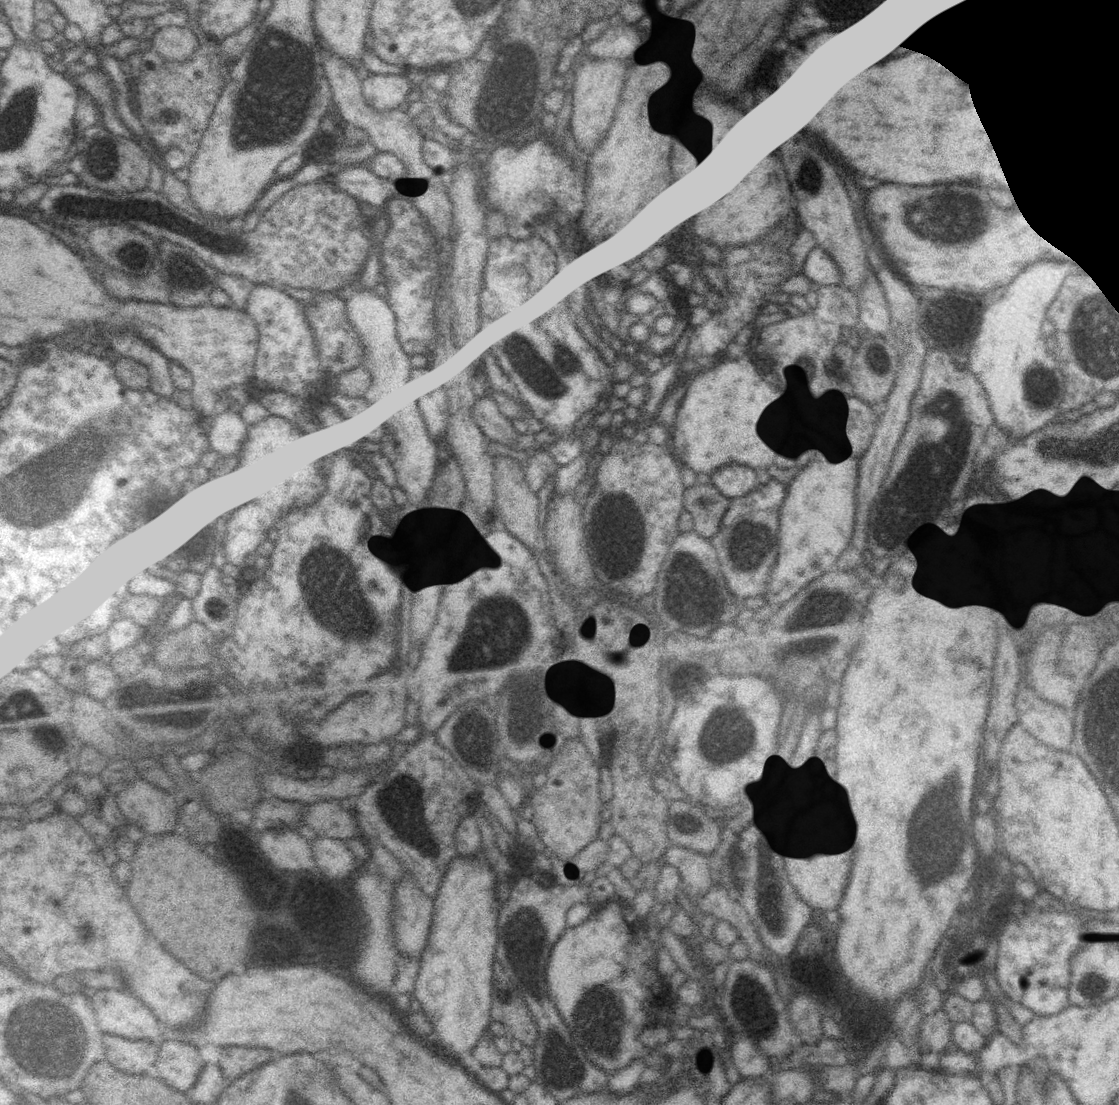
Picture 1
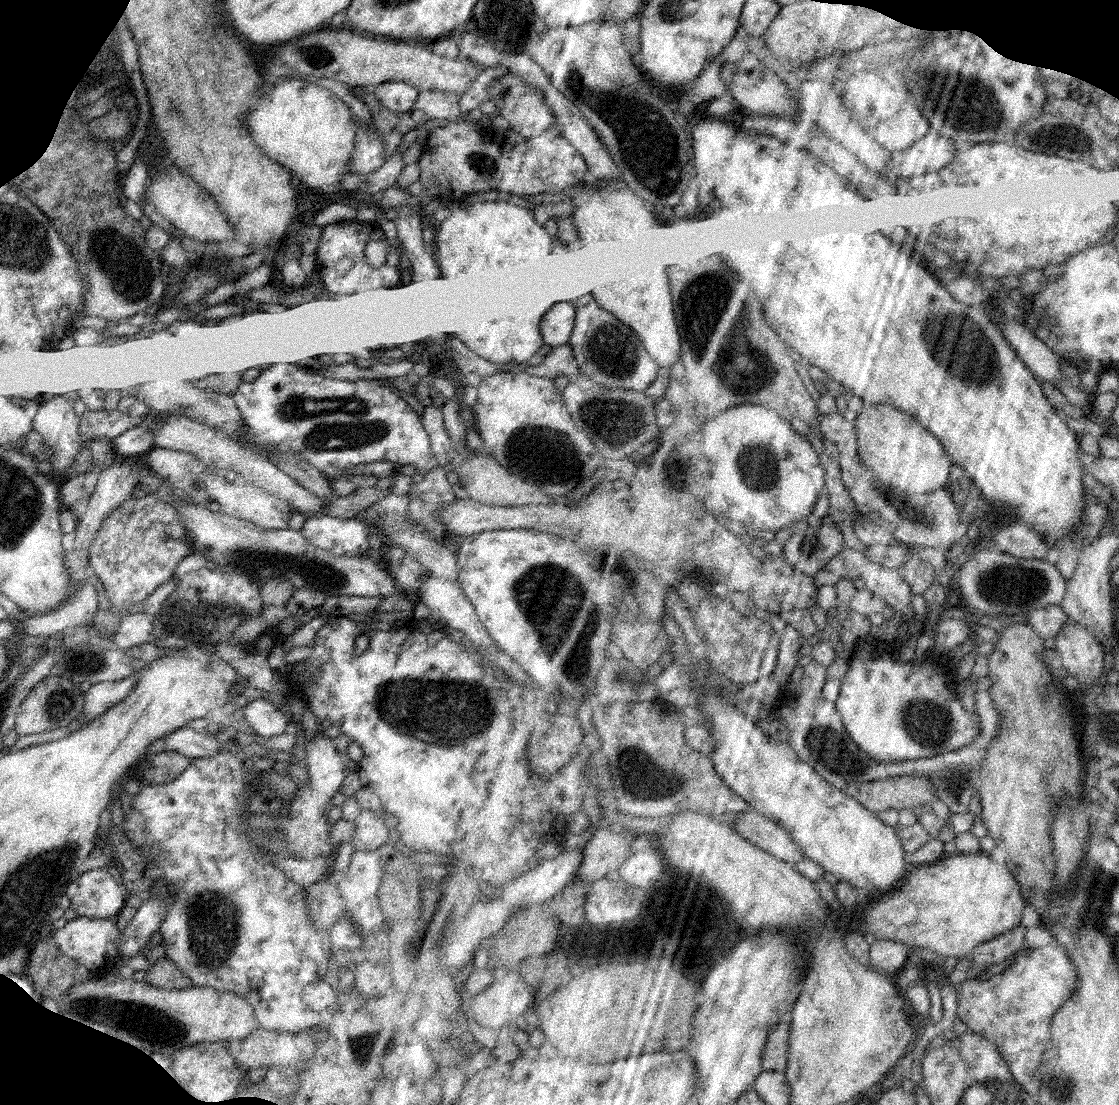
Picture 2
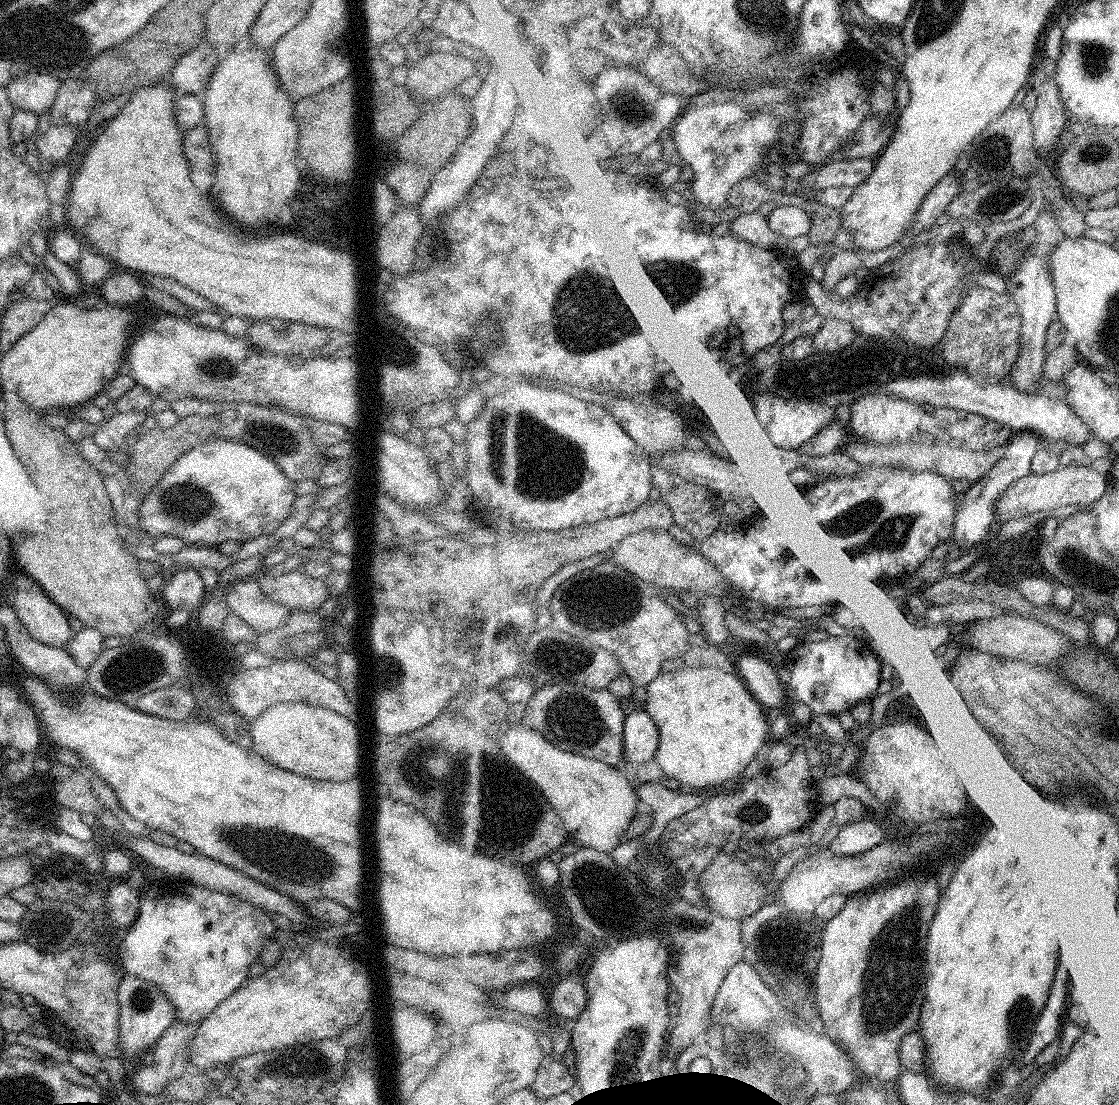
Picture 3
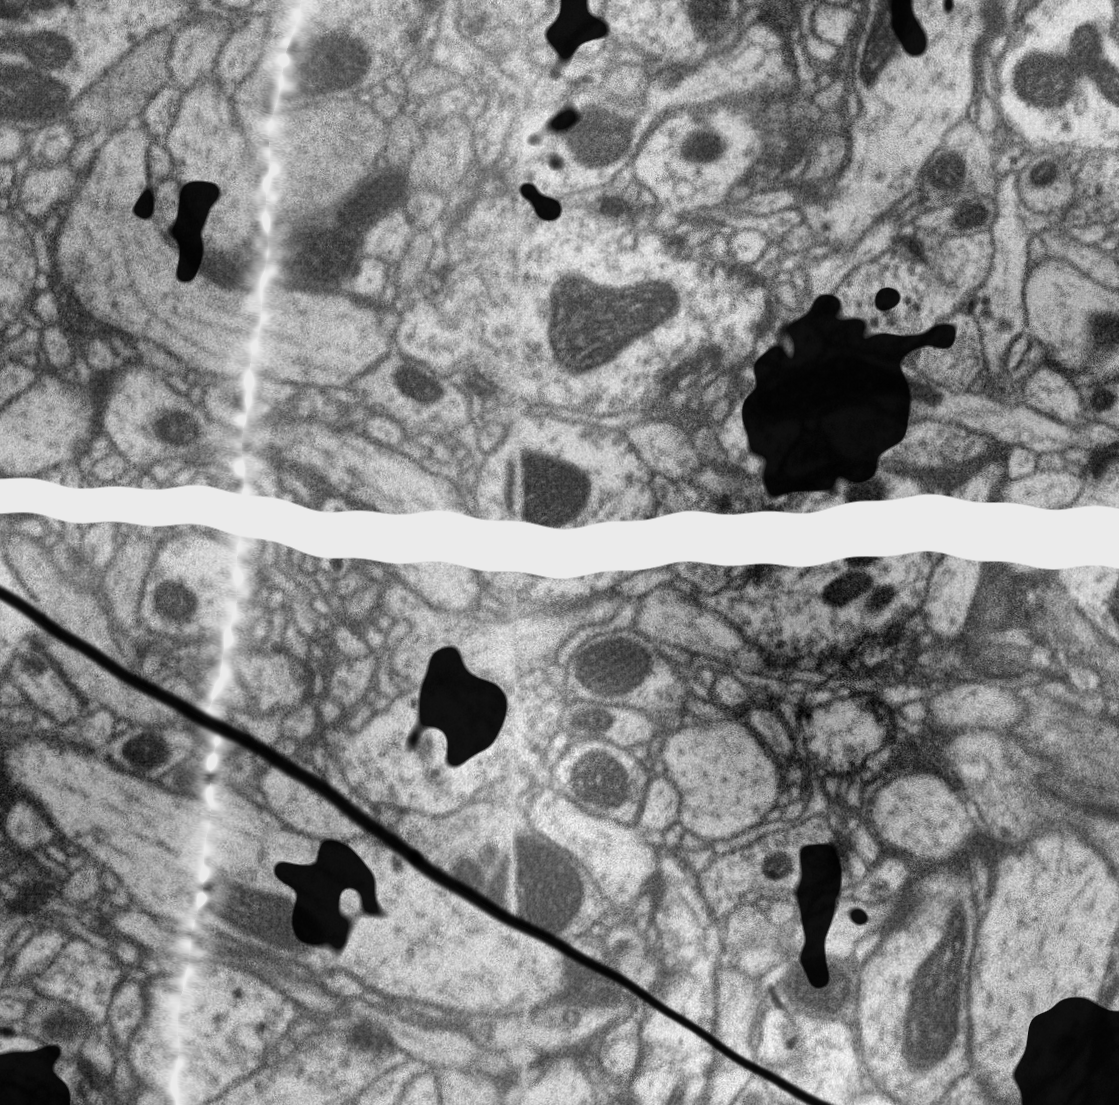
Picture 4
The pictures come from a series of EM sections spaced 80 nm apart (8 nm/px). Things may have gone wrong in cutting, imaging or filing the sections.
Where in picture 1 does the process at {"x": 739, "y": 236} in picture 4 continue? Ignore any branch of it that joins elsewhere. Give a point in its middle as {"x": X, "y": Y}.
{"x": 227, "y": 435}

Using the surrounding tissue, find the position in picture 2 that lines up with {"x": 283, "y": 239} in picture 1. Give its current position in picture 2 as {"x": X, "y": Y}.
{"x": 126, "y": 567}

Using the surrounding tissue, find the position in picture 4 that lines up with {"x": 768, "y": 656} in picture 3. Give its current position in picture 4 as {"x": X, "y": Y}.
{"x": 782, "y": 713}

